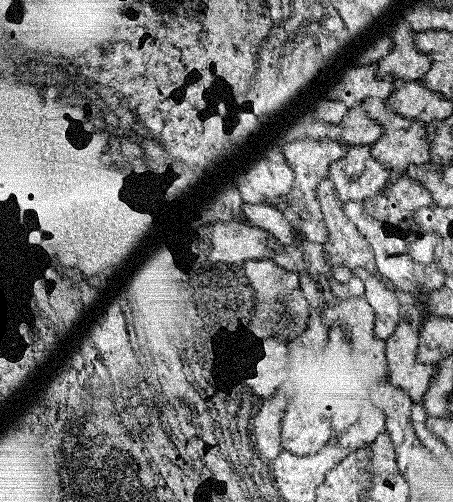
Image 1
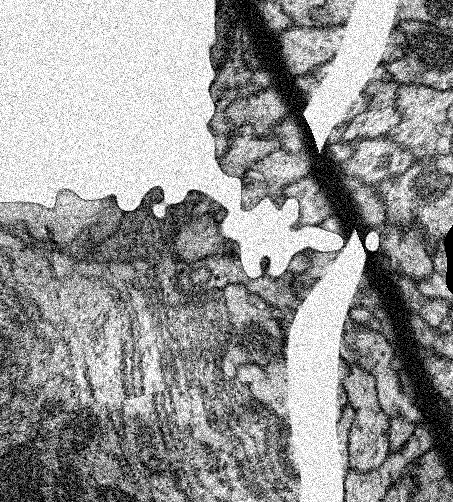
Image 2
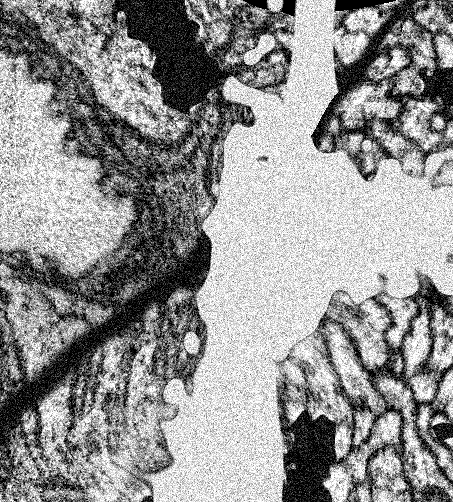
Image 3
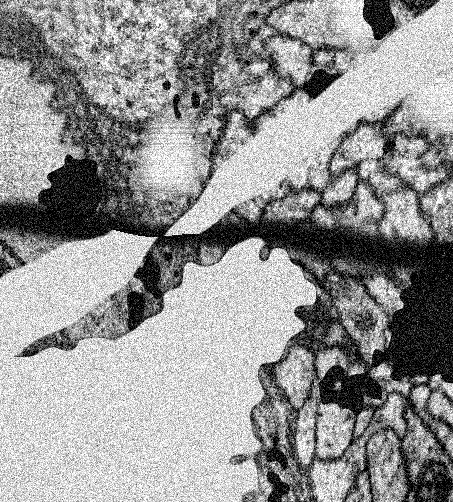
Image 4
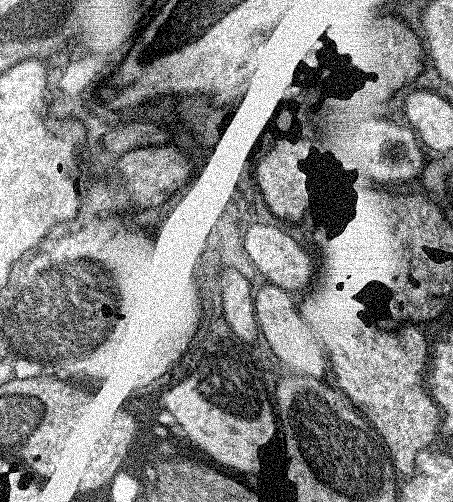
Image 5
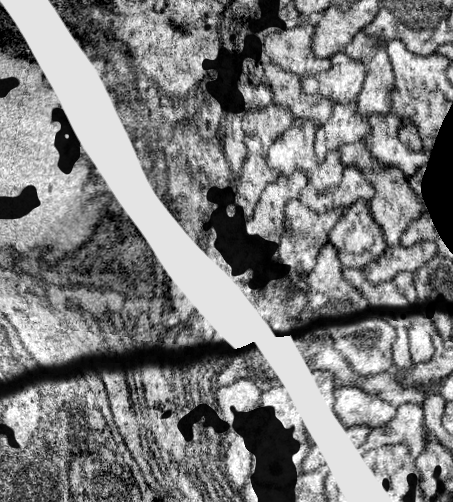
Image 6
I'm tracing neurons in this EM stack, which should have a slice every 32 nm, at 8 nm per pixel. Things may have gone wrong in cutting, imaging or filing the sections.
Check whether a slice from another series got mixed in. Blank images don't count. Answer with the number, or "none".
5

